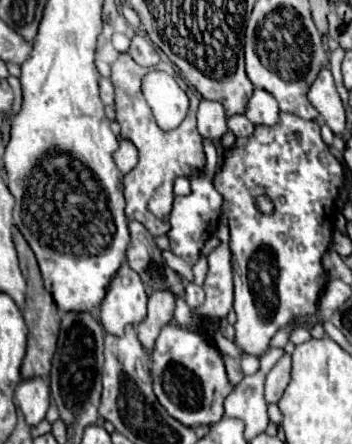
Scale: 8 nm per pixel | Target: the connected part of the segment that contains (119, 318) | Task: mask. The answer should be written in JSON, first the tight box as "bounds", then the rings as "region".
{"bounds":[100,263,146,335],"region":[[[122,263],[100,303],[102,327],[112,335],[122,335],[128,323],[138,325],[146,317],[146,299],[140,275],[128,263]]]}

